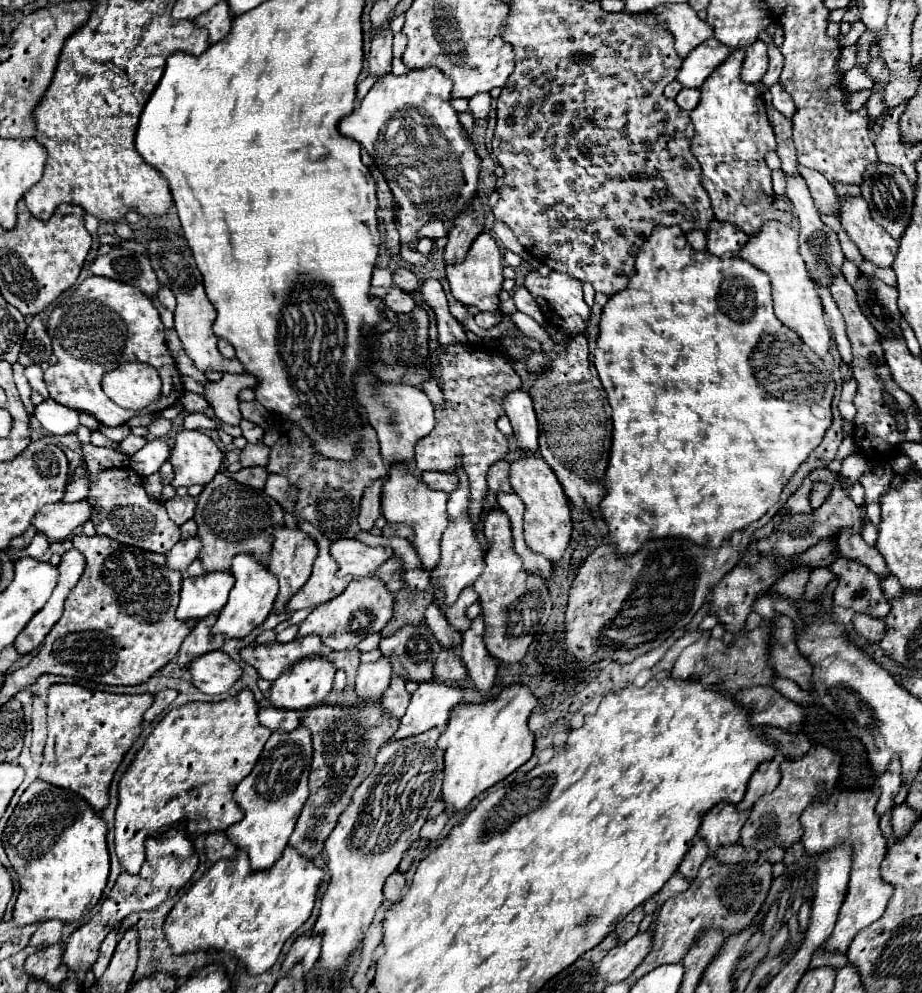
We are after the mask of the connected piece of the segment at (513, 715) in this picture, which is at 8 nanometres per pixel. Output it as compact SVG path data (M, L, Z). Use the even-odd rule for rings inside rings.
M513 683L497 697L487 697L479 703L457 703L449 713L449 725L441 733L437 747L445 751L445 779L443 801L455 811L465 809L471 799L523 763L533 755L533 733L527 727L531 711L537 707L537 697L529 687Z

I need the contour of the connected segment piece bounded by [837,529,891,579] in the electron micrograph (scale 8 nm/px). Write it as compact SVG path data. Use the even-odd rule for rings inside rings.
M845 529L845 533L839 533L839 537L837 537L837 547L839 547L839 553L843 553L845 557L853 557L853 559L863 561L881 579L883 579L883 575L887 575L887 577L891 575L889 569L887 569L887 565L885 565L885 561L883 561L883 557L881 557L881 553L875 551L875 547L867 545L861 539L861 535L849 533Z

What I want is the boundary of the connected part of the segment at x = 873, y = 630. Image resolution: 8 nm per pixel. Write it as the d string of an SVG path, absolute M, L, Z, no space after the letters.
M853 615L853 629L865 637L869 643L877 643L885 635L885 623L881 619L873 619L869 615Z

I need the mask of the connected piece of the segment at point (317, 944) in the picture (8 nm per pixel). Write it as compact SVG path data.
M305 933L305 935L297 937L283 961L283 971L287 973L289 969L293 969L293 965L301 964L306 976L320 957L321 943L321 936Z

